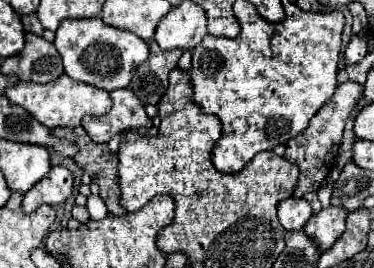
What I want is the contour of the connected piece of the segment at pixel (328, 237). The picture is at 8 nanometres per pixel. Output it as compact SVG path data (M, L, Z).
M329 206L329 208L323 208L321 212L313 214L309 218L309 222L305 224L303 232L315 242L315 246L317 246L319 252L325 252L343 234L343 230L345 230L345 218L347 218L347 212L343 208Z

